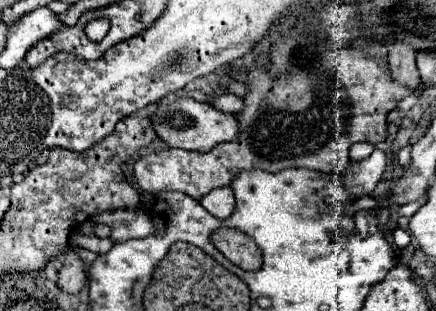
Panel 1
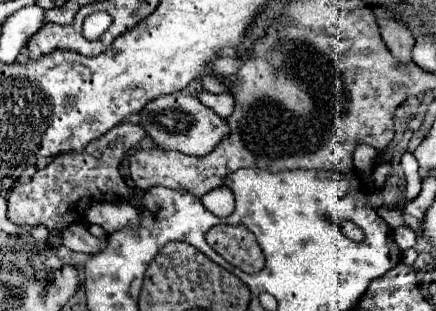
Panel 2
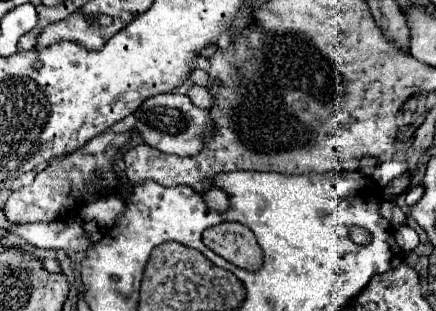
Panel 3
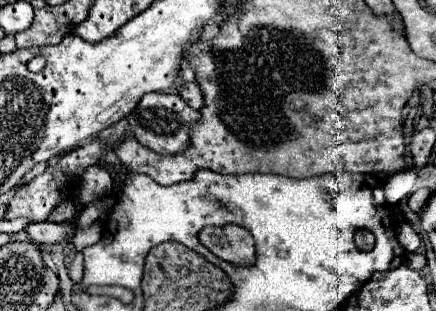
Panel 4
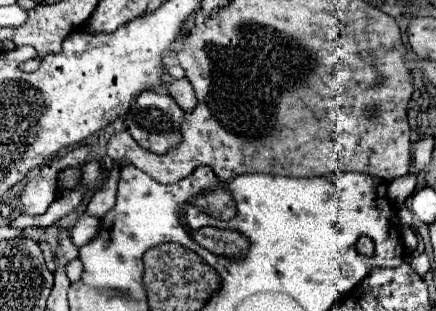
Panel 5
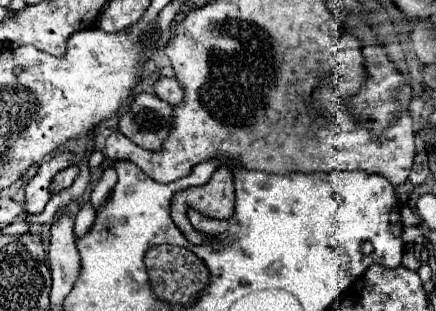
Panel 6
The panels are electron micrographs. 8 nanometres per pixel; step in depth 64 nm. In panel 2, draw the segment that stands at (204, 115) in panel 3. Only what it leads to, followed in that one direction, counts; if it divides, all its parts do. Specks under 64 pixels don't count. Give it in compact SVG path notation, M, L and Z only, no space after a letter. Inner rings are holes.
M180 92L150 100L140 112L138 124L146 128L146 134L154 140L158 148L176 150L190 156L204 156L212 152L212 148L228 134L228 126L224 118L220 118L214 110L200 104L196 96L188 96Z

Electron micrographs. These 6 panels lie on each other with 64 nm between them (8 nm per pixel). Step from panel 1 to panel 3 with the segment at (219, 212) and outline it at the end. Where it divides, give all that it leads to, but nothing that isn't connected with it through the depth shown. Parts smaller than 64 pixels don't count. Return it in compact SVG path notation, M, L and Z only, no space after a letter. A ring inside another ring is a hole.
M216 188L208 190L206 196L204 196L204 200L206 200L208 206L210 206L212 210L216 210L216 212L224 212L224 210L228 208L228 196L226 196L222 190L216 190Z

